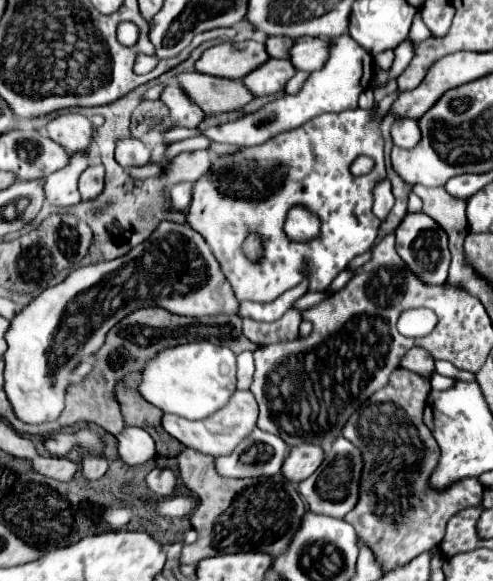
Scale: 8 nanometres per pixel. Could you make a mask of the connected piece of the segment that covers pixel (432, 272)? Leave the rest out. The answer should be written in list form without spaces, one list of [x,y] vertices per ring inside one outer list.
[[[407,213],[401,225],[395,231],[397,235],[397,253],[407,263],[407,267],[425,283],[425,285],[445,285],[447,269],[449,269],[449,249],[447,249],[447,233],[425,213]]]

